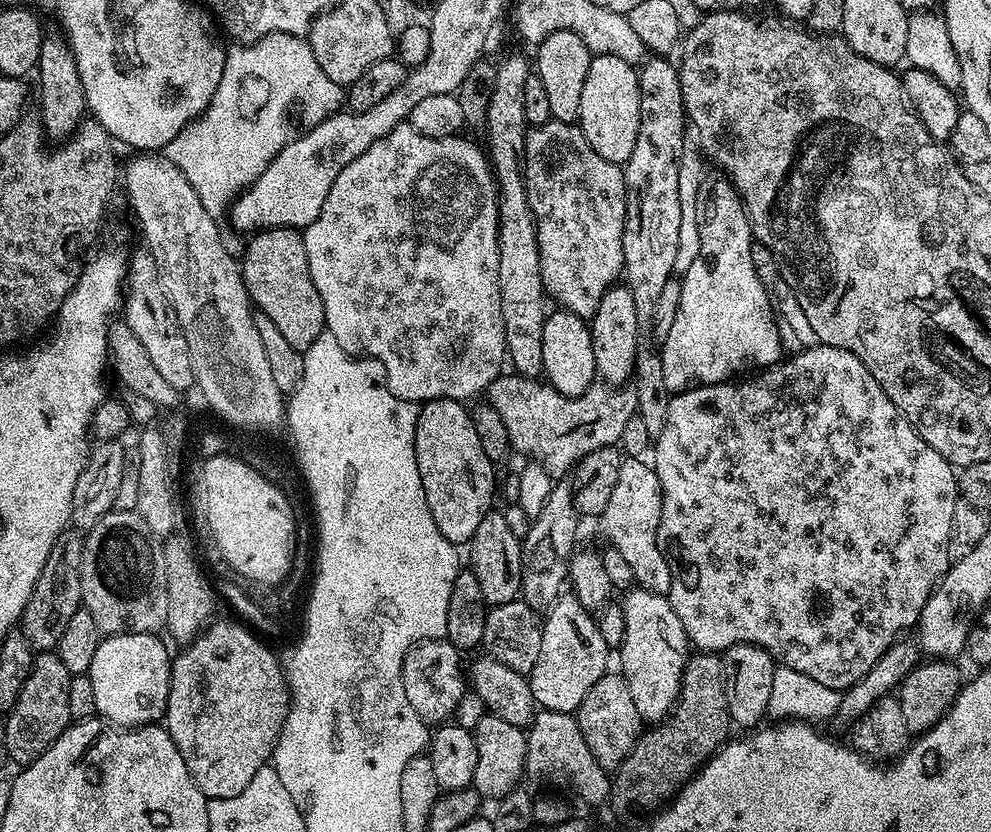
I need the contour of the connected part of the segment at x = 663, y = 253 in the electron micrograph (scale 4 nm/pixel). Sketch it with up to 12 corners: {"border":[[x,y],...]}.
{"border":[[639,65],[622,276],[641,326],[673,279],[686,147],[680,70]]}

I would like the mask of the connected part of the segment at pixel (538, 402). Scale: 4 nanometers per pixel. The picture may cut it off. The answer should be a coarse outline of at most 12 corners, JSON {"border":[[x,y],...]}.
{"border":[[501,374],[487,403],[513,449],[567,477],[590,450],[619,445],[632,386],[563,396]]}

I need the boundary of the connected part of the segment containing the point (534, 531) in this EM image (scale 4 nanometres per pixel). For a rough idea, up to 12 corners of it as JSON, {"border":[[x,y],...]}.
{"border":[[557,481],[521,539],[521,599],[545,611],[565,587],[580,515]]}

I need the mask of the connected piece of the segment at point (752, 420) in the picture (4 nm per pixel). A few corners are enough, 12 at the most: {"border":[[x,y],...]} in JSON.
{"border":[[850,350],[668,401],[693,649],[857,684],[957,473]]}

